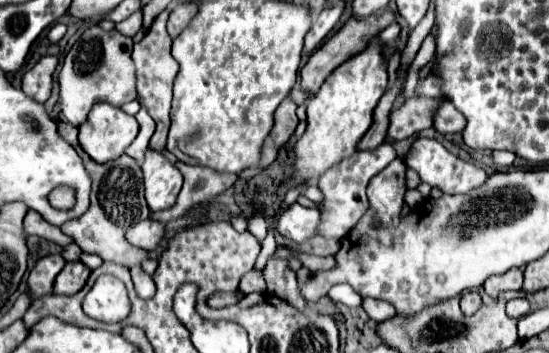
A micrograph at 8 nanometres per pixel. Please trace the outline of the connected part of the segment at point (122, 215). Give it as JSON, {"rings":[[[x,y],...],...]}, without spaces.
{"rings":[[[62,122],[62,136],[66,142],[70,142],[76,150],[78,156],[84,160],[84,168],[92,178],[92,196],[90,196],[90,208],[76,220],[68,220],[62,226],[62,232],[72,236],[76,244],[88,252],[88,254],[98,254],[102,260],[110,260],[116,264],[124,266],[134,266],[140,264],[144,258],[148,258],[146,250],[128,246],[124,234],[128,230],[130,222],[138,222],[150,216],[150,210],[144,200],[144,184],[142,184],[142,170],[140,166],[130,158],[130,156],[120,156],[116,162],[106,162],[106,164],[96,164],[90,160],[90,156],[80,148],[78,144],[78,128],[72,124]]]}

